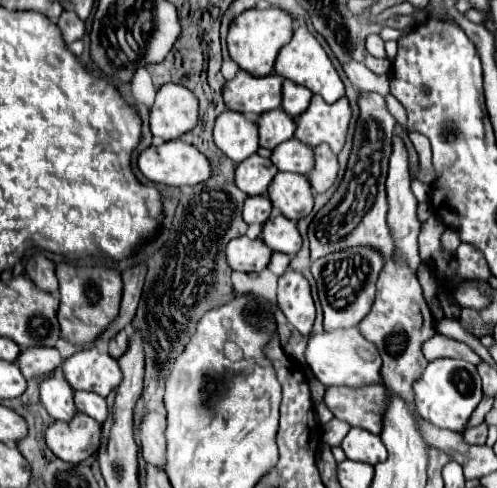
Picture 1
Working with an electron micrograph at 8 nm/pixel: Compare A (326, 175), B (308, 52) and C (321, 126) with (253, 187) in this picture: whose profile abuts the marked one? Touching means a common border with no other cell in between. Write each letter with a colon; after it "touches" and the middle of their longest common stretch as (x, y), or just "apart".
A: apart
B: apart
C: apart

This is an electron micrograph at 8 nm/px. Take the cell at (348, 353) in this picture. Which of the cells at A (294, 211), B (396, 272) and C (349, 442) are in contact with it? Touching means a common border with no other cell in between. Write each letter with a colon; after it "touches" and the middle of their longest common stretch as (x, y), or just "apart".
A: apart
B: touches (375, 348)
C: apart

